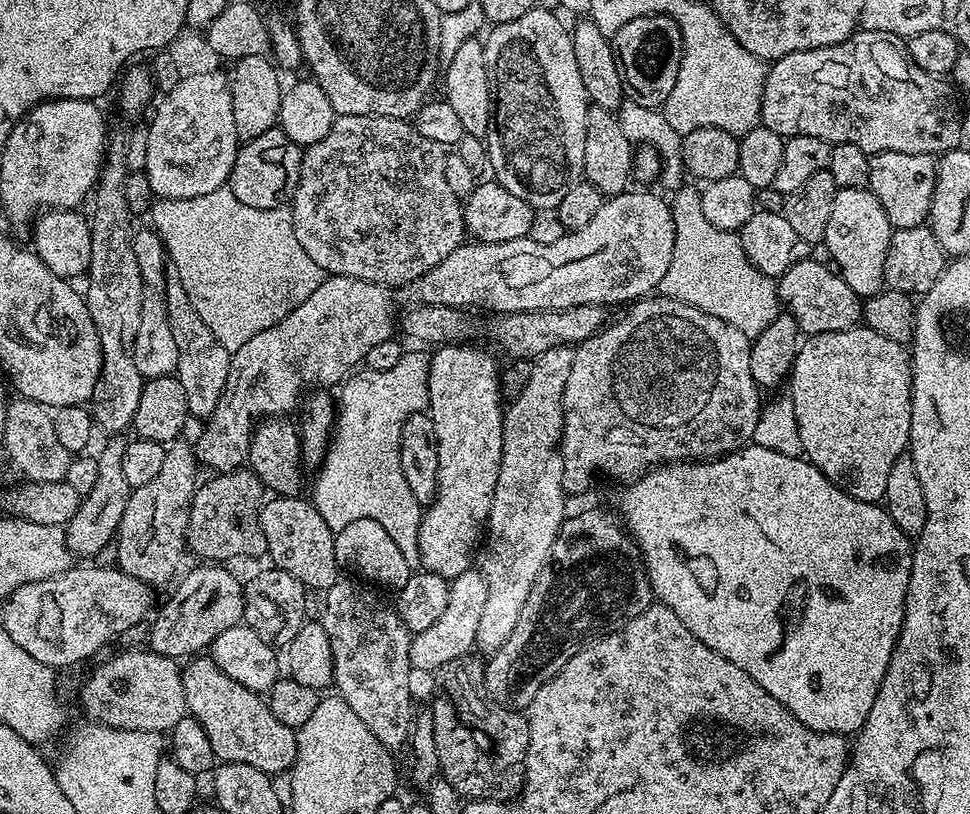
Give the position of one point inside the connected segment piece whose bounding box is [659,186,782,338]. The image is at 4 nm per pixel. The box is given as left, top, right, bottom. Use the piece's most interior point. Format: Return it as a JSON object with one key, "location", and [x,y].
{"location":[710,271]}

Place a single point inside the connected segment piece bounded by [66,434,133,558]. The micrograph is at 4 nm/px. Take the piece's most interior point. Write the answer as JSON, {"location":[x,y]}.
{"location":[98,520]}

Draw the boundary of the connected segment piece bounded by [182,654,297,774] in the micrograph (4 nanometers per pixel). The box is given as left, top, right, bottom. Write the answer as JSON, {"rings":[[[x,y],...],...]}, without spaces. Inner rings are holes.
{"rings":[[[200,654],[182,668],[182,690],[188,707],[187,715],[193,716],[206,736],[220,762],[246,762],[257,770],[269,774],[287,773],[296,760],[297,729],[282,726],[270,710],[267,699],[261,693],[234,682],[230,674],[217,666],[211,655]]]}

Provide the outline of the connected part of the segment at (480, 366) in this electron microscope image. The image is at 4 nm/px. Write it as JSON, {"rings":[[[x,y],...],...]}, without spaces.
{"rings":[[[461,342],[437,347],[428,361],[426,412],[433,420],[437,435],[438,474],[436,496],[422,512],[418,546],[420,564],[449,582],[473,567],[472,551],[476,543],[478,548],[485,535],[490,506],[494,502],[494,486],[498,486],[498,470],[502,466],[502,430],[506,411],[500,391],[502,364],[486,349],[475,348],[474,345],[472,342]]]}

